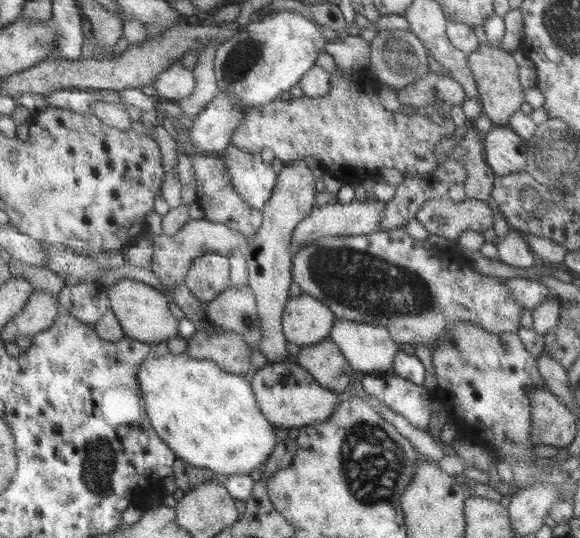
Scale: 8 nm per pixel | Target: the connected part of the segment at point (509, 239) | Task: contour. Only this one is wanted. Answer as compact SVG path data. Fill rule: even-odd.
M511 229L504 238L494 241L498 250L498 258L510 267L517 267L518 269L530 269L534 265L535 253L526 243L525 234Z

